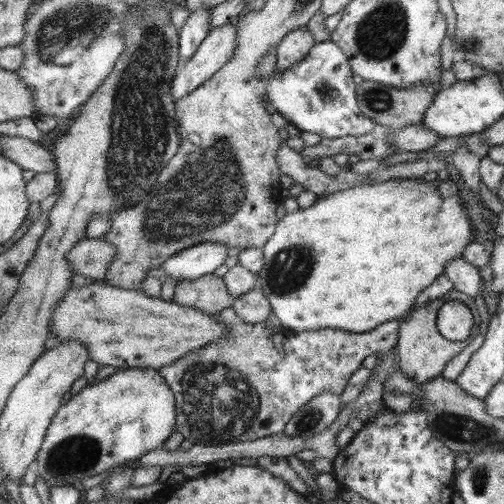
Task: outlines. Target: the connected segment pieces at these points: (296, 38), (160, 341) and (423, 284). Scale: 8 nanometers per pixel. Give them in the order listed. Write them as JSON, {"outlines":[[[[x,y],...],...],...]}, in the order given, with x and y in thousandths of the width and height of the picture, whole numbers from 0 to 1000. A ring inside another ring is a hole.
{"outlines":[[[[609,52],[573,62],[552,87],[552,119],[548,119],[546,143],[563,143],[579,131],[603,121],[613,101],[623,91],[623,75]]],[[[210,560],[143,569],[111,609],[103,659],[121,679],[167,679],[183,712],[218,736],[258,730],[319,734],[373,706],[379,694],[405,690],[437,669],[452,669],[452,651],[425,625],[389,609],[361,607],[347,595],[304,589],[284,575],[254,575]]],[[[774,355],[760,363],[738,363],[734,367],[702,369],[675,377],[673,381],[653,383],[651,389],[629,393],[627,401],[615,411],[587,415],[567,423],[560,435],[550,435],[544,464],[520,490],[524,504],[524,528],[510,546],[512,569],[520,583],[532,591],[544,627],[556,635],[563,653],[575,653],[585,661],[611,655],[667,653],[696,661],[720,661],[732,657],[762,639],[798,633],[825,599],[825,589],[853,567],[865,550],[881,544],[881,526],[889,514],[917,510],[923,490],[937,480],[937,440],[929,429],[929,417],[917,403],[919,379],[897,357],[865,361],[837,361],[825,355]],[[603,500],[603,528],[595,532],[591,508]]]]}

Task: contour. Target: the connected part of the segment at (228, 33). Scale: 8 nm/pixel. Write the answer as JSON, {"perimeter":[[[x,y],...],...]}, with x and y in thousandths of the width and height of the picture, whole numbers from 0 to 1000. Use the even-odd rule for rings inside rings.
{"perimeter":[[[464,46],[425,54],[415,60],[379,119],[361,131],[345,167],[345,187],[353,204],[381,187],[405,163],[419,159],[464,113],[474,56]]]}

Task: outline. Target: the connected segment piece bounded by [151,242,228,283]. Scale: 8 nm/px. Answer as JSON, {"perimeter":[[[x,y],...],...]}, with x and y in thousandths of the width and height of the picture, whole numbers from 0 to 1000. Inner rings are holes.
{"perimeter":[[[397,480],[361,502],[347,504],[321,530],[302,534],[300,544],[317,554],[349,552],[355,562],[373,552],[397,552],[423,544],[452,510],[452,488],[437,480]]]}

